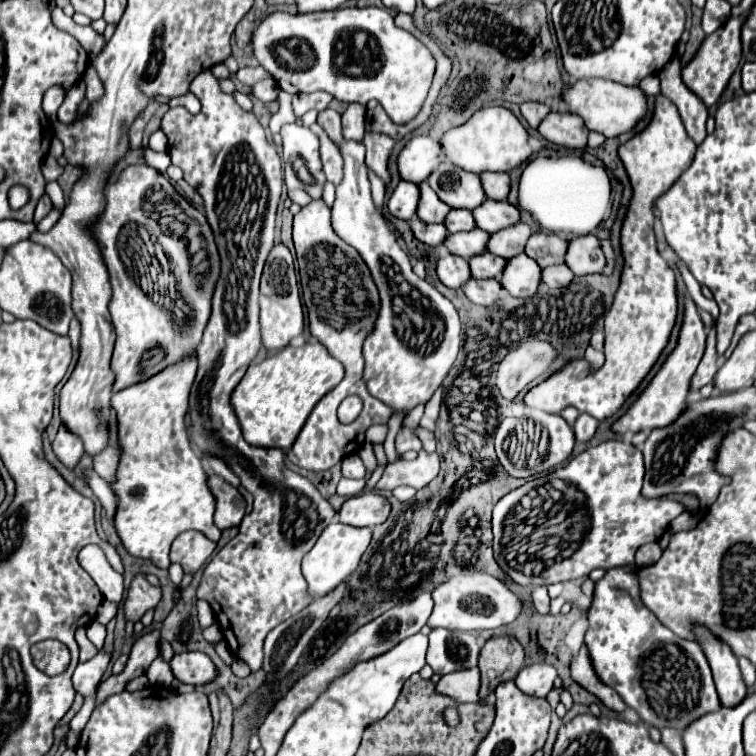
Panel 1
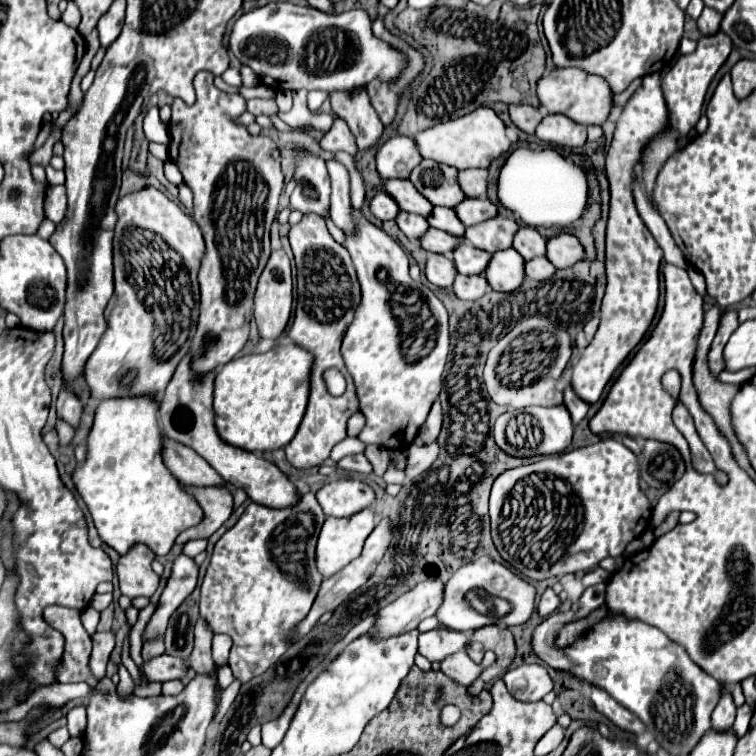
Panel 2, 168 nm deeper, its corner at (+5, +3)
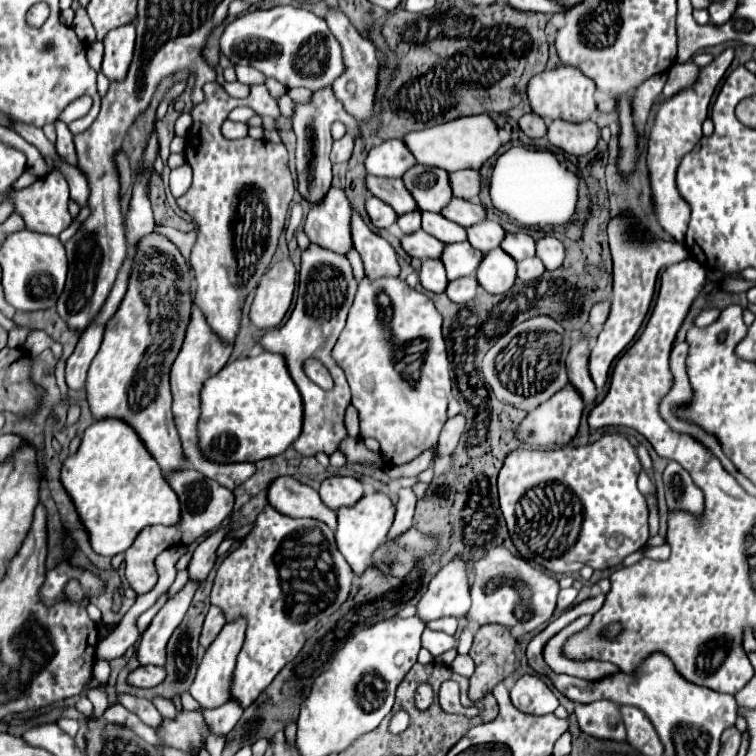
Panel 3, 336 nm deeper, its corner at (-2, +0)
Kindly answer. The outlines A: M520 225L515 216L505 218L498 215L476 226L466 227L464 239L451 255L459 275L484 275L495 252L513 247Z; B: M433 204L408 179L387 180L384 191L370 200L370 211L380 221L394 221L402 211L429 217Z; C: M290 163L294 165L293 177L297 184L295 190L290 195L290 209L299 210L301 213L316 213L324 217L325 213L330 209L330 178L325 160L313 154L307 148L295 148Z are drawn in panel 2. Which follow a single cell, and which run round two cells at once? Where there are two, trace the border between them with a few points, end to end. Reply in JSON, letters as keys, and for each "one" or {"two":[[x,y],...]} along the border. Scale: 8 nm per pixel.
{"A":{"two":[[464,239],[475,247],[488,251],[491,255]]},"B":{"two":[[384,191],[394,200],[402,210]]},"C":"one"}

